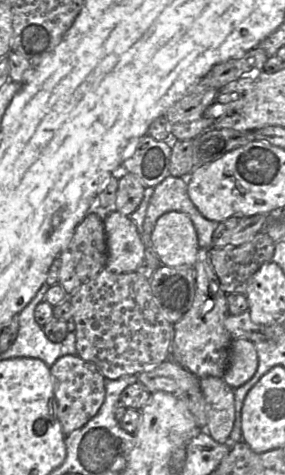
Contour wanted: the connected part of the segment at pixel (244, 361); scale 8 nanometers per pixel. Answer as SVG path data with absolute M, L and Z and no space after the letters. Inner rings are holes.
M239 338L232 342L230 361L224 375L225 382L236 389L249 381L258 368L258 355L253 342Z

